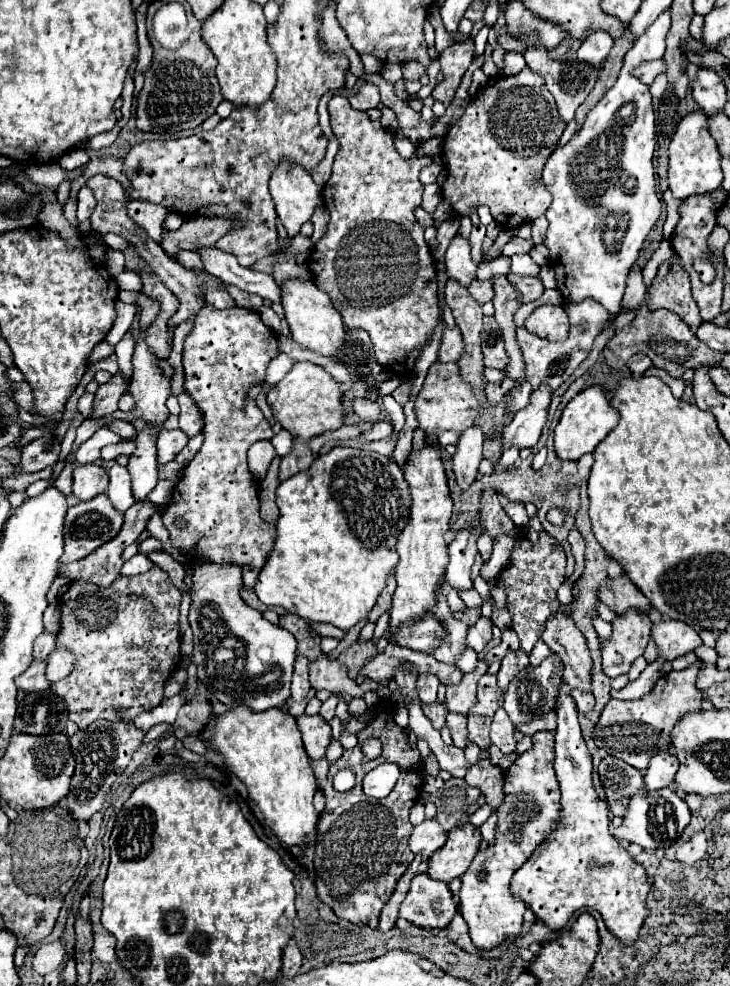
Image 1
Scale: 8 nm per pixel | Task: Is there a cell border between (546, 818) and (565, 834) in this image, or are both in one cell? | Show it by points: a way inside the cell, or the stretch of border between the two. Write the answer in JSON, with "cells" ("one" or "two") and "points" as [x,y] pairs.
{"cells":"two","points":[[511,893],[509,886],[514,873],[520,870],[520,867],[532,856],[532,853],[561,823],[561,789],[554,767],[555,739]]}

